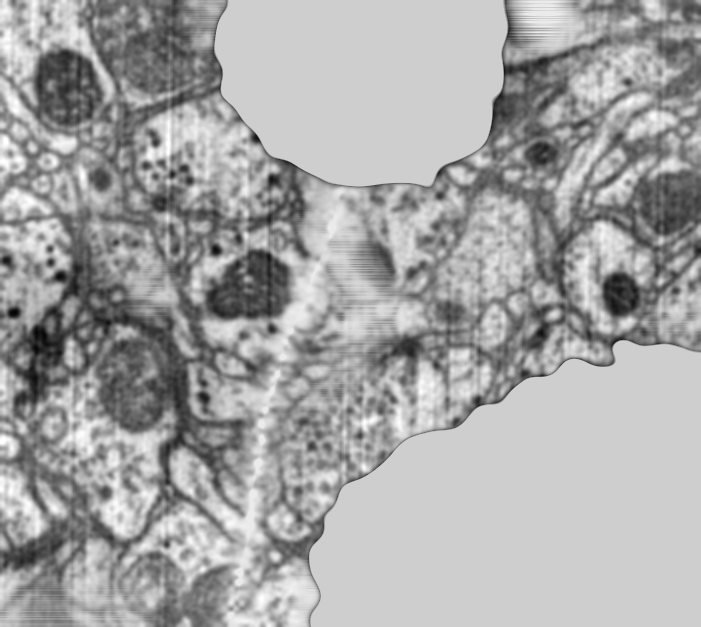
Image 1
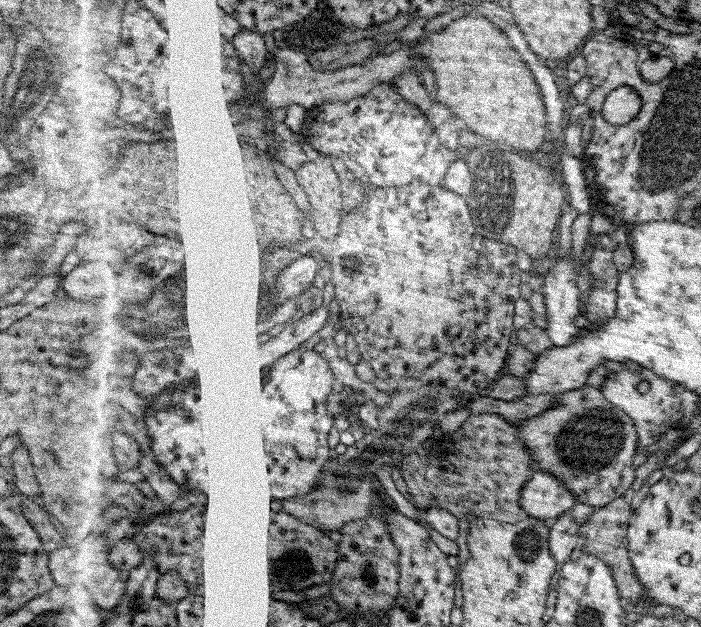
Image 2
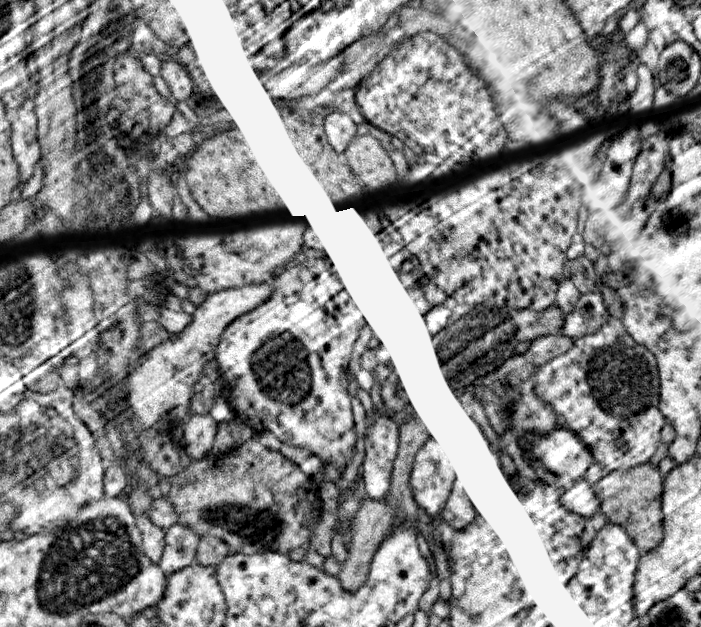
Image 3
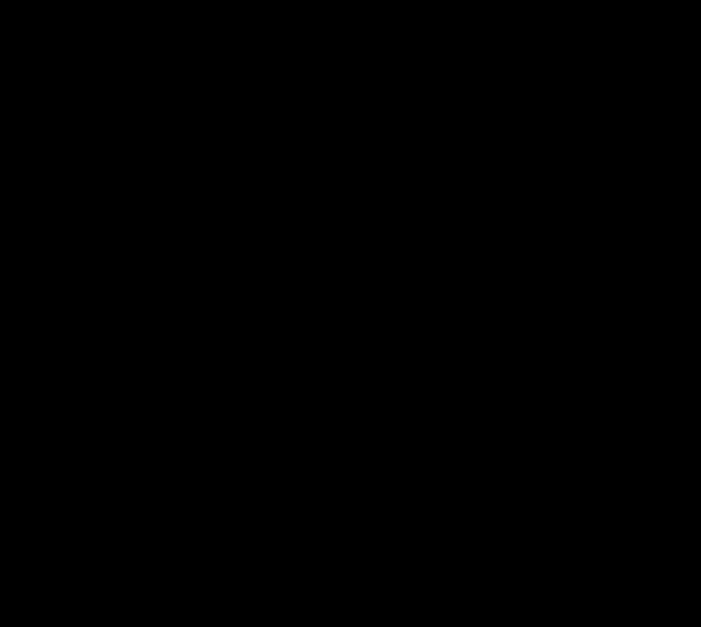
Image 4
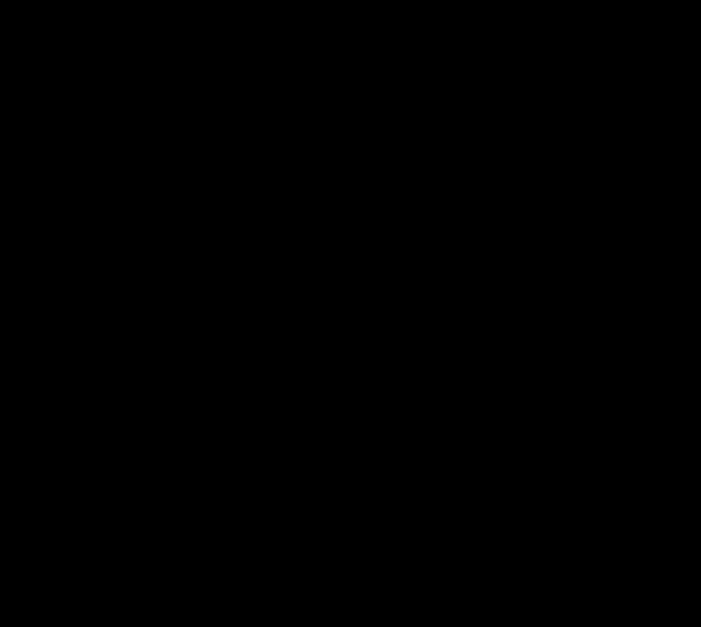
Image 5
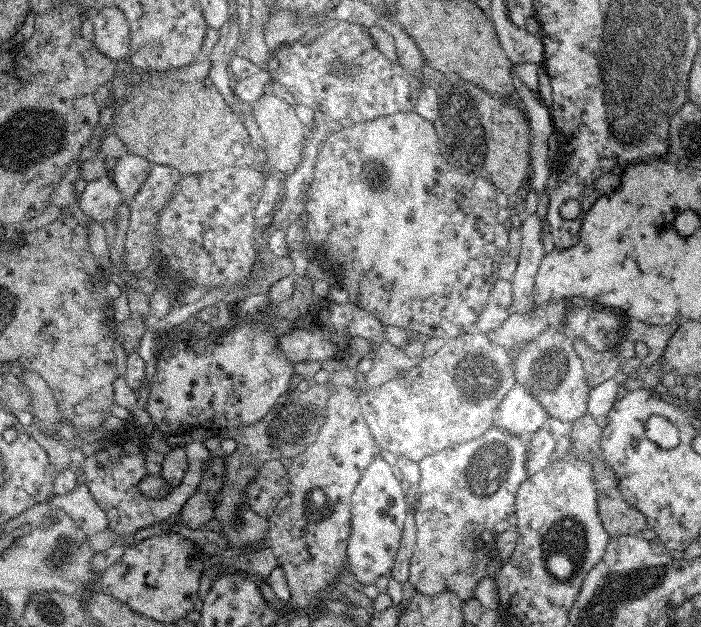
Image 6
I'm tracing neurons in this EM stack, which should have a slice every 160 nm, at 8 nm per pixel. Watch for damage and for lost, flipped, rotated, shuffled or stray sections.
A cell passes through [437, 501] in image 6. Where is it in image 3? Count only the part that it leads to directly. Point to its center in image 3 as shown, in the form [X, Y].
[499, 566]

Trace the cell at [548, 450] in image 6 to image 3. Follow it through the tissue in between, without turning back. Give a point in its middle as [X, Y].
[581, 498]

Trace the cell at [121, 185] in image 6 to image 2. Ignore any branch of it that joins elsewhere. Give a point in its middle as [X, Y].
[132, 238]

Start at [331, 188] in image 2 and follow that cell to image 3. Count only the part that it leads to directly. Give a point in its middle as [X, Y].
[368, 158]

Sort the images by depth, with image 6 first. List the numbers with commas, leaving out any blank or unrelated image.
6, 2, 3, 1

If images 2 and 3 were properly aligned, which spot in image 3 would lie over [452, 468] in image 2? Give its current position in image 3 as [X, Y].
[494, 402]

